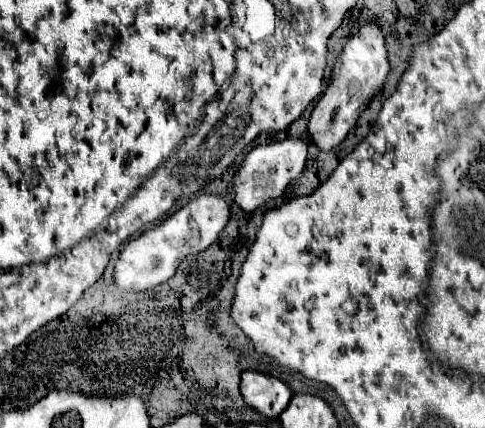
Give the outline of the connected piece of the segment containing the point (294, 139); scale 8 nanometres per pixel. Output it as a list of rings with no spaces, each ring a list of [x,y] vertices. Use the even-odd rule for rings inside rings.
[[[288,136],[278,142],[268,142],[256,146],[244,160],[242,168],[234,174],[234,182],[230,188],[232,202],[236,202],[242,210],[256,210],[258,206],[266,204],[268,200],[274,200],[284,194],[286,186],[296,180],[304,168],[308,154],[308,140],[302,136]]]

